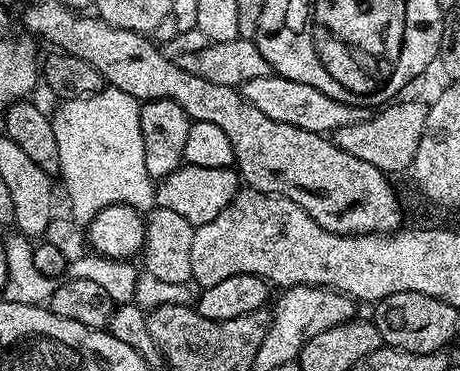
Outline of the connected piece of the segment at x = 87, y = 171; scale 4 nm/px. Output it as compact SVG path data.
M107 85L96 95L64 99L58 106L51 115L51 124L57 137L58 174L63 175L71 198L70 217L89 221L111 205L125 205L140 213L156 206L156 184L145 169L140 100Z

